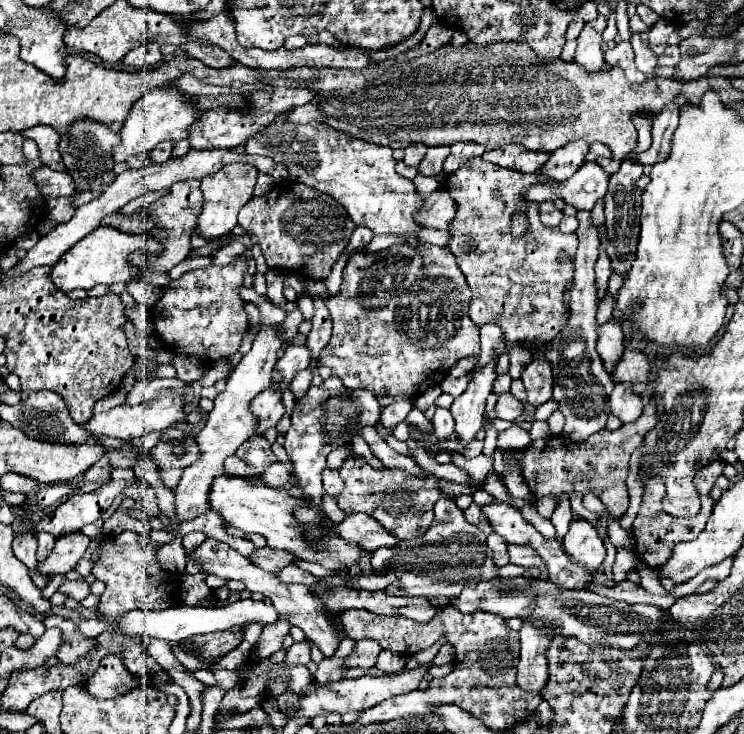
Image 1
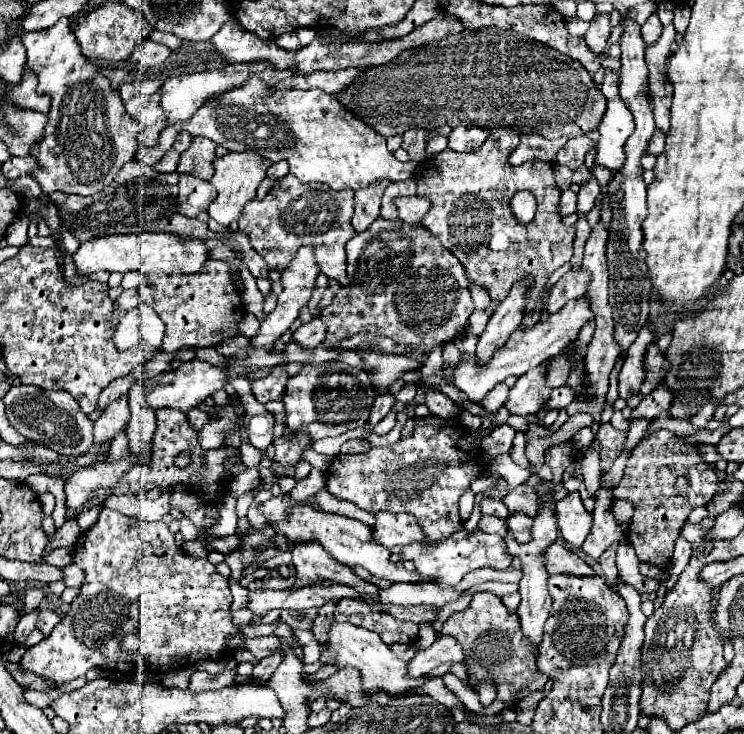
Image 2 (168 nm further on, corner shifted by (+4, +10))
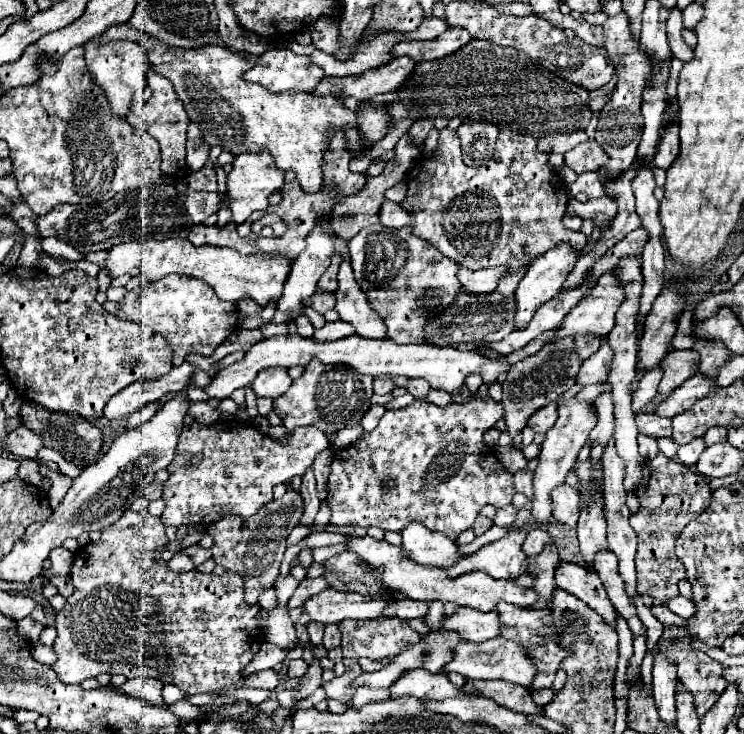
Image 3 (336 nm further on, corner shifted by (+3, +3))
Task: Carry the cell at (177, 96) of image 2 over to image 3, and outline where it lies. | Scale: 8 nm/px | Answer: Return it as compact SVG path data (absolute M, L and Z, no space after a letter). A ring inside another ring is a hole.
M269 49L243 77L251 83L263 85L273 93L289 89L313 93L325 75L323 69L311 63L307 55L301 57L291 49Z

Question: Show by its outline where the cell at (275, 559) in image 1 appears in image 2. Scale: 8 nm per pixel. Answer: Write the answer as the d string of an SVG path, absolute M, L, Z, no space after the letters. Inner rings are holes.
M232 534L232 536L214 538L214 540L210 542L210 546L212 546L214 550L222 552L224 556L228 556L228 554L232 554L234 550L238 550L238 548L240 548L240 536L238 536L238 534Z

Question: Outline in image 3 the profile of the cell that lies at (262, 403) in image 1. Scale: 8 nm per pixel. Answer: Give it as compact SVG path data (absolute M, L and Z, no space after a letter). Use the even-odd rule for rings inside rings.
M265 367L253 381L253 391L257 397L275 399L283 395L291 385L291 377L287 375L285 367Z

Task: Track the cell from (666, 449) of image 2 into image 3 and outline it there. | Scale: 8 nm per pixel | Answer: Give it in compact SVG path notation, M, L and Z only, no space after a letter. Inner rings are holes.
M659 453L643 469L643 479L639 481L635 495L641 501L641 511L631 515L631 527L639 537L639 547L635 555L637 563L637 593L659 599L667 603L679 595L679 581L687 579L683 563L675 555L675 539L681 535L683 527L699 517L711 503L709 481L697 473L691 473L685 465Z

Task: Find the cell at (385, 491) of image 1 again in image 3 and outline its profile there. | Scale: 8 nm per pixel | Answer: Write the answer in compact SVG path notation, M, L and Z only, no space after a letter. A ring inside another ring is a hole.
M473 393L469 397L469 401L465 403L452 403L447 407L437 407L433 403L427 403L427 401L413 401L409 407L405 409L397 409L397 411L385 411L385 415L381 417L379 425L373 429L373 431L365 431L361 433L361 437L357 439L357 443L345 447L345 449L339 449L333 457L333 463L331 463L331 475L329 475L329 483L327 483L327 503L331 507L331 525L339 525L339 527L345 527L345 525L353 525L353 527L381 527L385 531L403 531L403 527L407 527L407 523L411 521L417 521L417 523L423 523L427 529L431 531L441 531L445 533L447 537L455 539L459 533L463 533L465 529L473 527L473 521L475 517L479 515L479 511L485 507L485 505L495 505L495 507L505 507L511 503L513 495L515 495L515 485L513 485L513 475L499 463L497 455L495 455L495 449L487 447L483 443L483 435L495 427L497 421L505 419L505 407L497 401L493 401L489 395L485 397L479 397L477 393ZM385 477L391 477L395 479L395 489L391 491L385 491L381 487L383 479Z

